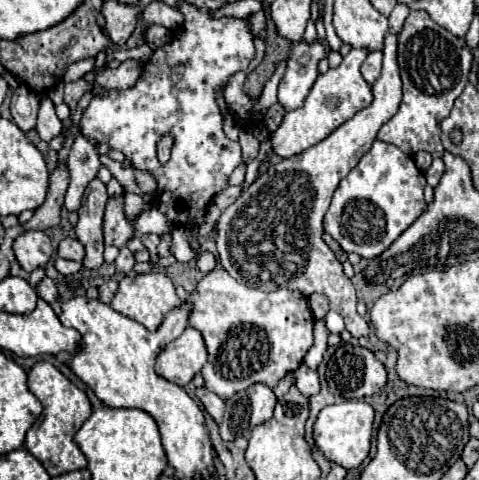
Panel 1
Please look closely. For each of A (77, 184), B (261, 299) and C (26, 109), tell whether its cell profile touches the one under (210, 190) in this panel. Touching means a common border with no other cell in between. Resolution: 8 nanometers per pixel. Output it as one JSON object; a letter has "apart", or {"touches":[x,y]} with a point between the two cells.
{"A":{"touches":[88,137]},"B":"apart","C":"apart"}

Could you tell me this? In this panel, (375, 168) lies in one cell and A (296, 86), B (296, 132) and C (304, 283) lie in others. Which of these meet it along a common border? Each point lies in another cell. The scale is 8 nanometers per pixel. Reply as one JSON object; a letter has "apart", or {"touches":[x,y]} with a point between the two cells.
{"A":"apart","B":"apart","C":{"touches":[332,197]}}

